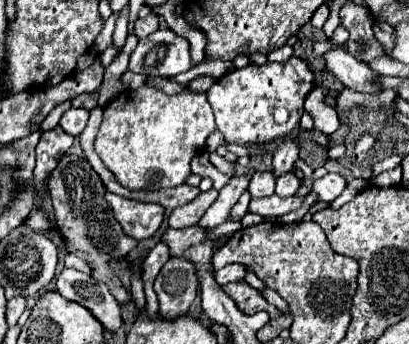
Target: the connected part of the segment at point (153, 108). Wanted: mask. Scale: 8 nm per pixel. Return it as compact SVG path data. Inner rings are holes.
M144 82L136 90L120 92L108 106L104 106L104 118L94 140L94 150L104 162L104 166L116 176L116 180L132 190L164 190L172 186L180 186L192 174L190 160L206 146L208 136L216 130L212 106L206 98L206 92L192 92L188 86L180 94L166 94L160 88Z

